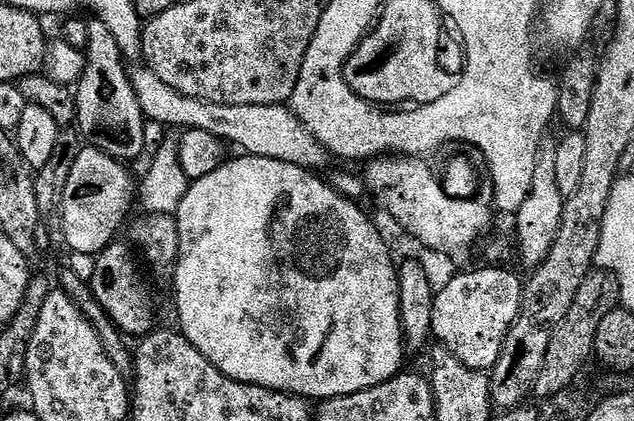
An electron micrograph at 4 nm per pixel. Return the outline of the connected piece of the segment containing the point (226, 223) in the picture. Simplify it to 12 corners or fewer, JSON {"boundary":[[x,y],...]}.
{"boundary":[[319,173],[175,207],[178,329],[309,400],[401,373],[394,255]]}

